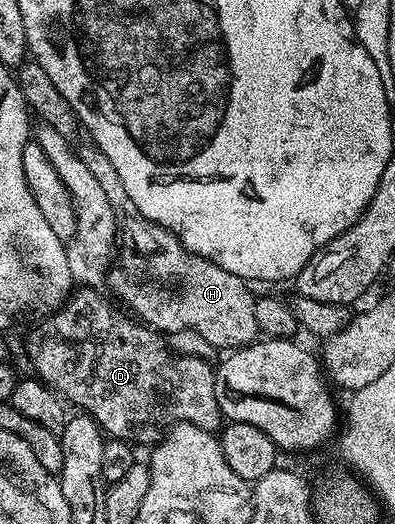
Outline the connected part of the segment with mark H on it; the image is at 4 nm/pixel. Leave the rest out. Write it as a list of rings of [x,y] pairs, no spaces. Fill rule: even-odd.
[[[95,144],[79,147],[78,153],[82,164],[90,168],[90,173],[98,180],[102,192],[106,192],[106,200],[110,200],[110,208],[116,217],[116,233],[118,245],[114,251],[114,261],[106,274],[106,286],[109,286],[126,305],[127,309],[139,321],[152,329],[161,332],[175,332],[178,330],[193,330],[202,340],[206,340],[217,351],[231,352],[242,346],[249,346],[257,341],[260,329],[258,320],[254,320],[254,304],[256,298],[247,281],[234,272],[226,272],[226,268],[218,268],[210,260],[190,252],[176,236],[162,228],[157,222],[146,220],[138,208],[134,208],[134,200],[126,196],[126,188],[118,172],[114,172],[114,164],[106,160],[106,156]]]

